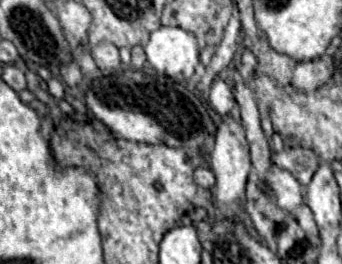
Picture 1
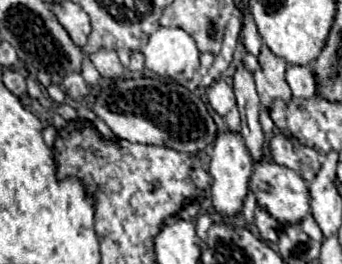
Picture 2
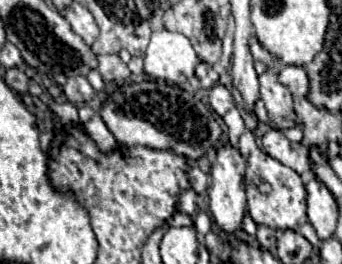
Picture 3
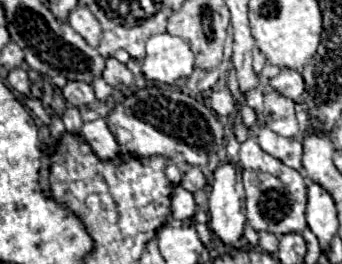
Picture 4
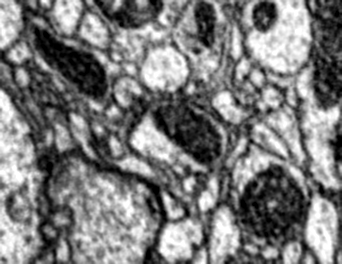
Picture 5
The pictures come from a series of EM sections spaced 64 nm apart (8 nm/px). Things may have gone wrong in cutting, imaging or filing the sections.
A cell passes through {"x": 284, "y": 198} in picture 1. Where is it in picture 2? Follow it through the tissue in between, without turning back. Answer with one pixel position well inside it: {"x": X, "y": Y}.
{"x": 282, "y": 191}

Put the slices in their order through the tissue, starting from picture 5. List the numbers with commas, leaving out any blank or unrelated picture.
5, 4, 3, 2, 1

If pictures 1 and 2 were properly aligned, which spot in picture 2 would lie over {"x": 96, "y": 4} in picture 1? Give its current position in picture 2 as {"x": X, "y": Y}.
{"x": 93, "y": 5}

